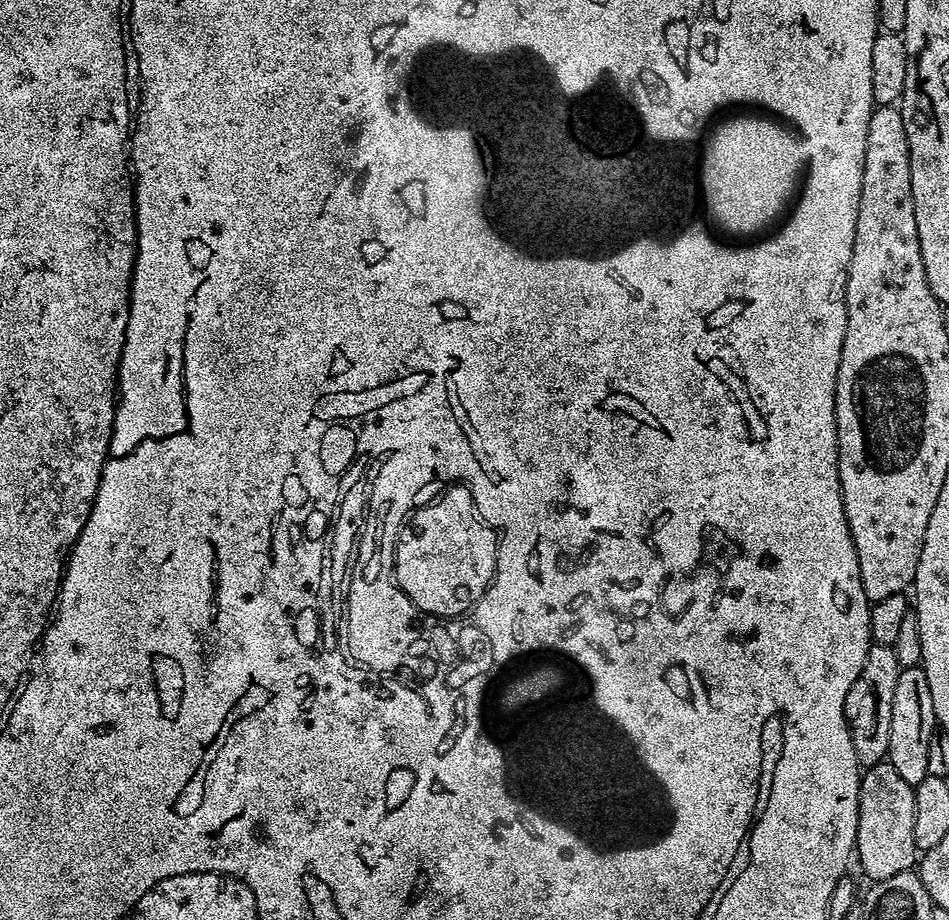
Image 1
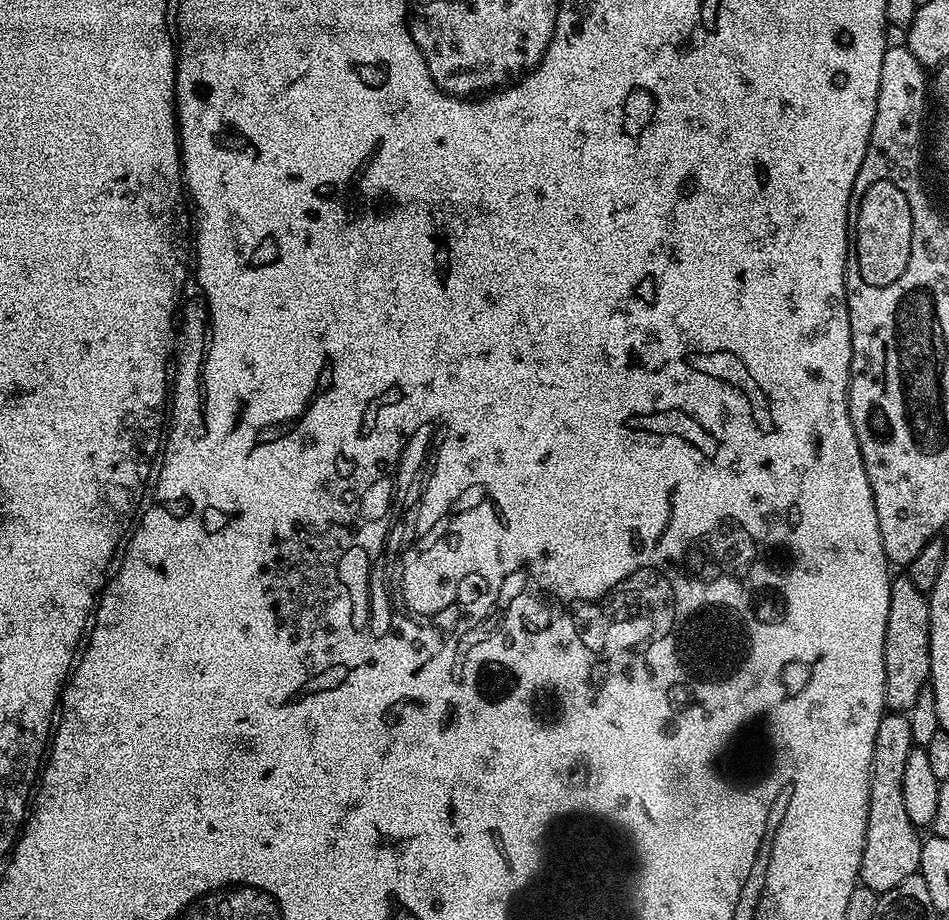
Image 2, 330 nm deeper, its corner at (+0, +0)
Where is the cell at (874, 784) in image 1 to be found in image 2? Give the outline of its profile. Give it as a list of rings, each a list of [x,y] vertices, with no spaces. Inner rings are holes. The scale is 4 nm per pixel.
[[[889,711],[878,722],[878,734],[874,738],[868,821],[859,878],[859,883],[878,894],[894,890],[898,882],[917,875],[920,870],[922,836],[906,815],[906,805],[902,799],[902,772],[906,770],[906,758],[910,758],[913,747],[909,717],[902,712]]]

